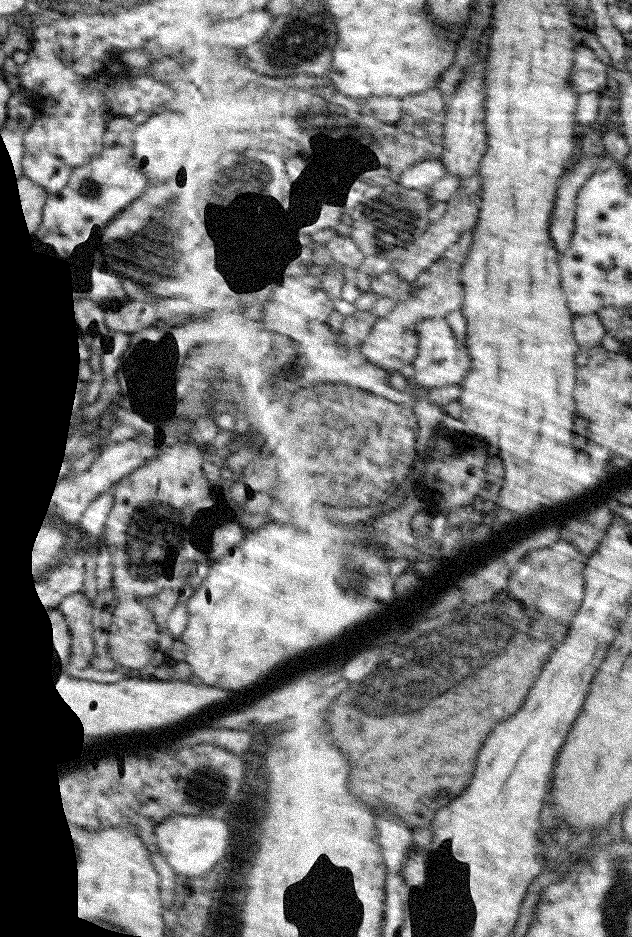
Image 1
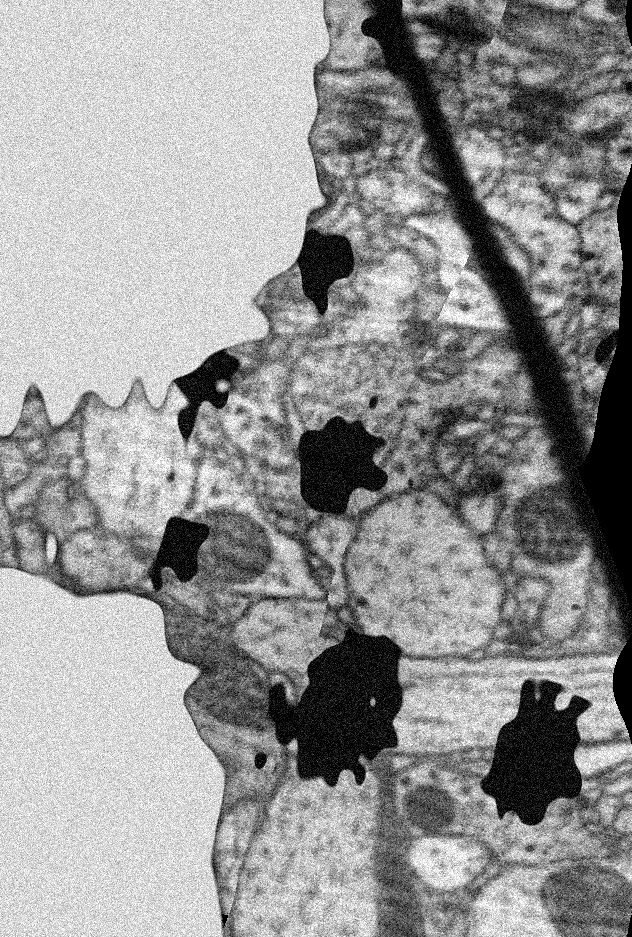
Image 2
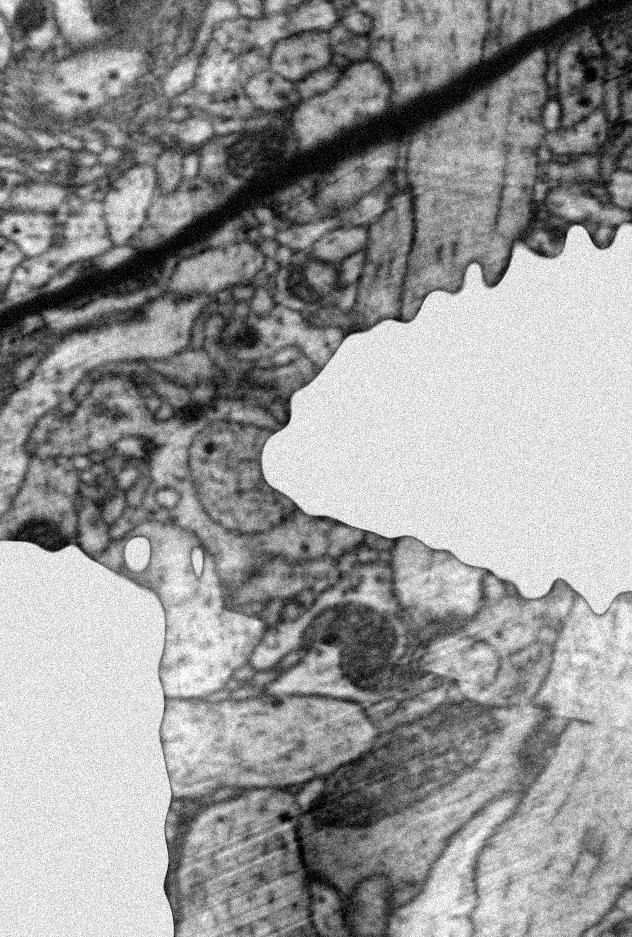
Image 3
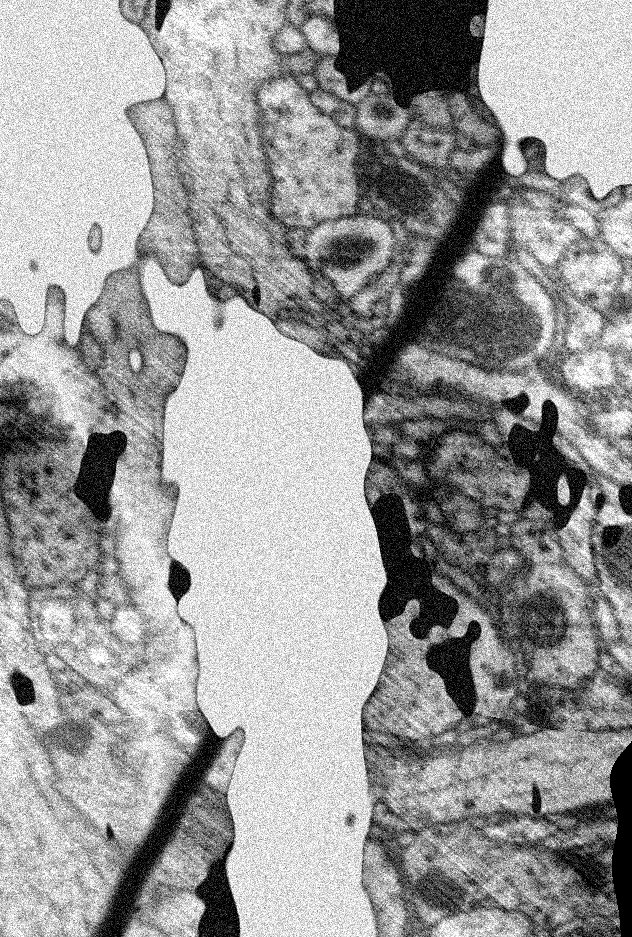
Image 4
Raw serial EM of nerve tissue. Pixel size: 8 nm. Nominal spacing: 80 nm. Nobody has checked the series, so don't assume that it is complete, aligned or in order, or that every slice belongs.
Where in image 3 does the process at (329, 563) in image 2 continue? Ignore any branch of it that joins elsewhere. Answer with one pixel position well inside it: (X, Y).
(275, 645)

